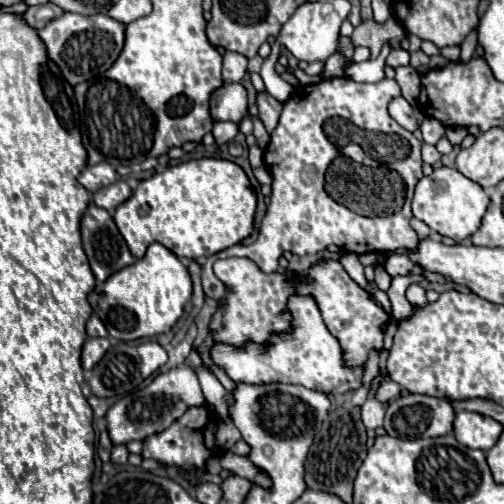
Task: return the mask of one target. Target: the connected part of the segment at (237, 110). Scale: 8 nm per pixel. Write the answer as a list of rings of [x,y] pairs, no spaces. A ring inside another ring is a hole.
[[[224,83],[210,97],[210,115],[214,121],[240,123],[248,113],[246,89],[240,83]]]

